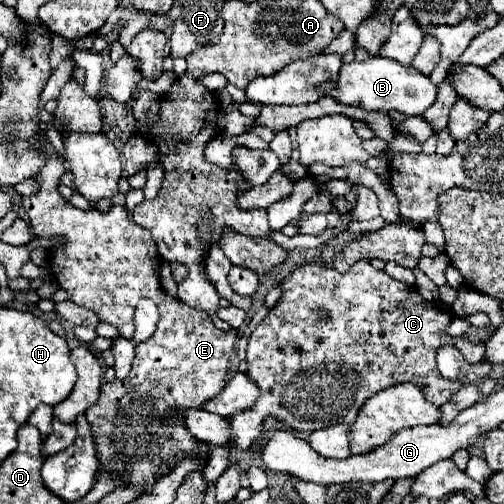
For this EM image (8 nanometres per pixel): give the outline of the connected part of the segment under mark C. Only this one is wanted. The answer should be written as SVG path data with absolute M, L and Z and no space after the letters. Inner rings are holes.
M357 261L347 273L339 273L333 267L317 263L303 265L283 279L281 291L283 295L273 311L257 325L257 329L249 337L249 367L245 375L259 387L259 397L251 409L227 417L229 443L225 443L225 447L229 451L233 447L241 451L249 449L261 433L263 421L267 417L275 417L277 421L285 423L287 429L295 429L305 435L323 429L325 425L351 425L357 419L361 405L365 405L369 397L373 397L381 389L405 381L423 387L425 399L441 407L453 393L459 391L461 383L441 377L435 363L437 349L445 343L451 343L463 353L465 361L469 363L479 363L485 355L485 343L473 343L465 337L447 335L445 327L453 321L449 309L445 311L441 305L437 307L435 301L423 299L415 287L391 279L385 271L377 271L369 261ZM319 309L325 309L331 319L321 321L317 317Z

